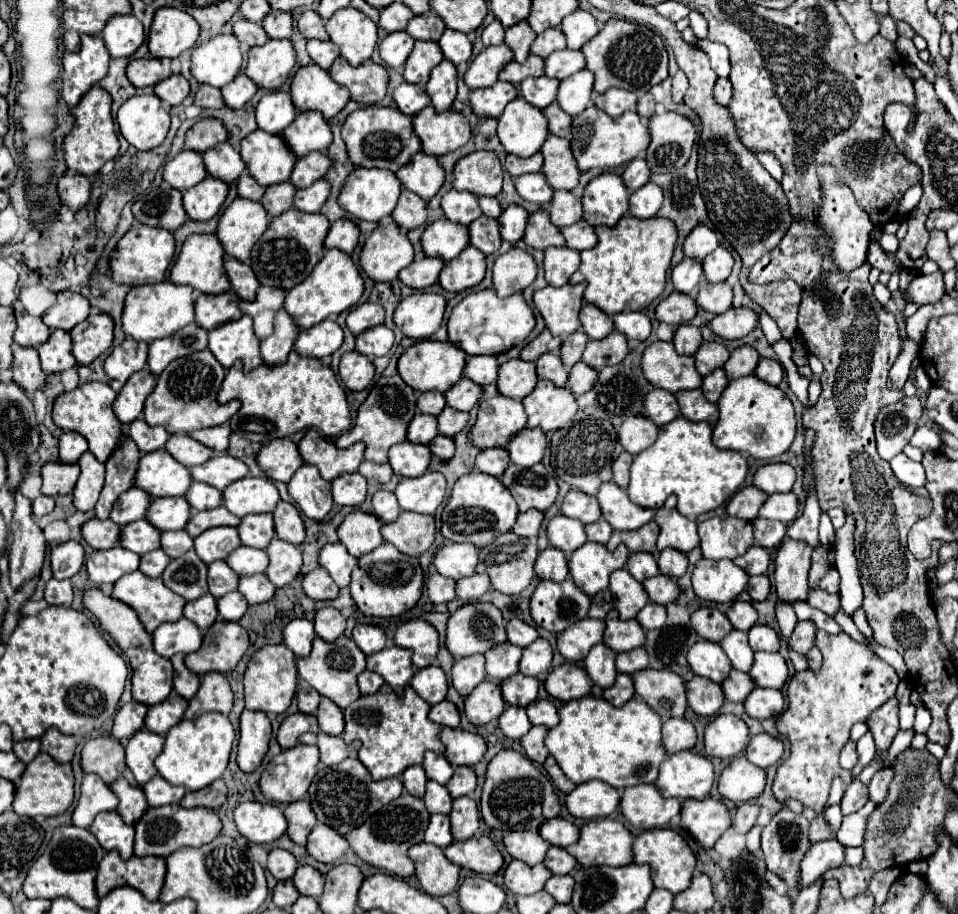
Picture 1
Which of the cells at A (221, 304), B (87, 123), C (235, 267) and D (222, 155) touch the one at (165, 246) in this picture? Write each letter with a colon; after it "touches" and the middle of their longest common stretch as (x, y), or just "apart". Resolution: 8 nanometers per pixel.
A: apart
B: apart
C: apart
D: apart

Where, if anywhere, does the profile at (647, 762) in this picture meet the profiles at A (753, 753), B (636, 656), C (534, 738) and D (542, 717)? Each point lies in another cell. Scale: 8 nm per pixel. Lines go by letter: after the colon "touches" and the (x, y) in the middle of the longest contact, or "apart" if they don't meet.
A: apart
B: apart
C: touches (545, 742)
D: touches (558, 721)

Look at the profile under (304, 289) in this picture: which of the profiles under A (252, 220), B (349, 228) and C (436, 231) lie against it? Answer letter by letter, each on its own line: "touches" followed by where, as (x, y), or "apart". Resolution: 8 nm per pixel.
A: apart
B: touches (338, 249)
C: apart

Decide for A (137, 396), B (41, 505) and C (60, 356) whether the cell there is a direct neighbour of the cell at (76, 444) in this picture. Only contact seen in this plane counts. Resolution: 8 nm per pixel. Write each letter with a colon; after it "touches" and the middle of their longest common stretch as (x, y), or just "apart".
A: apart
B: apart
C: apart

